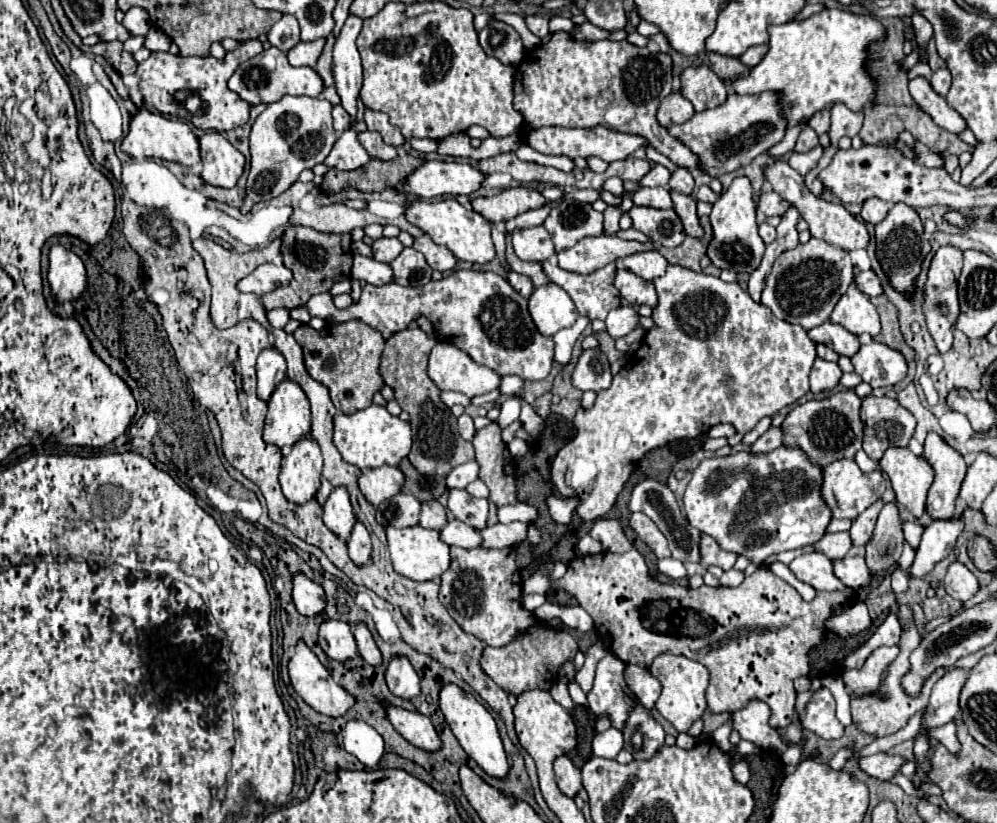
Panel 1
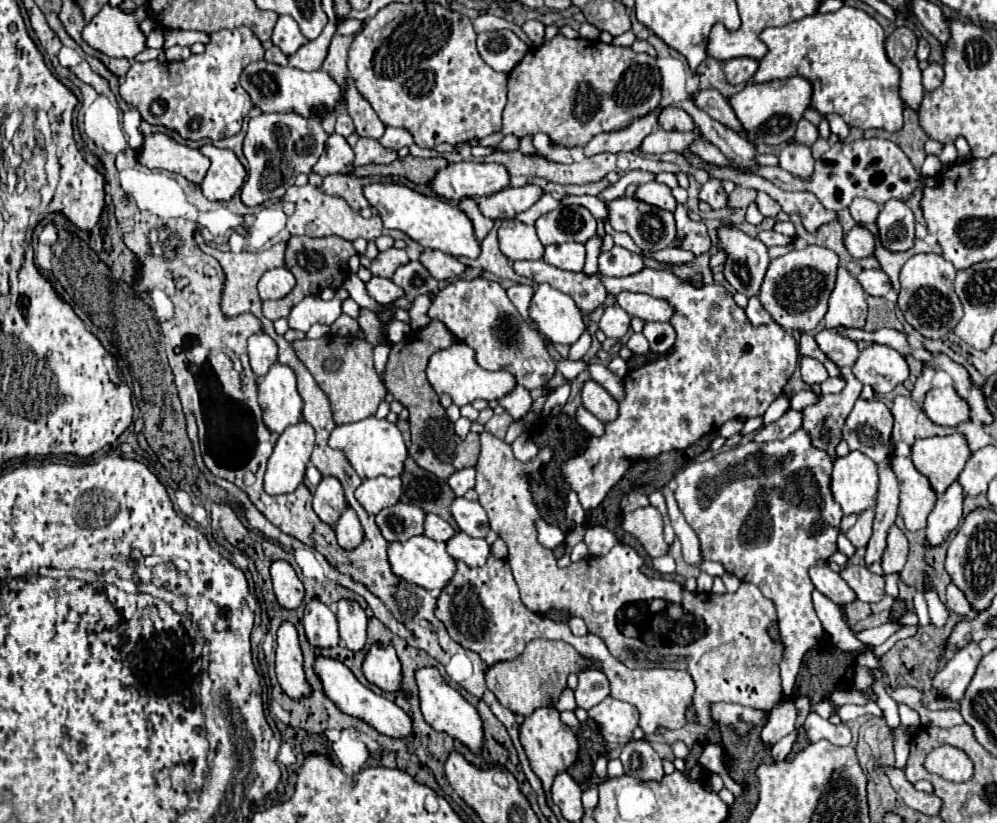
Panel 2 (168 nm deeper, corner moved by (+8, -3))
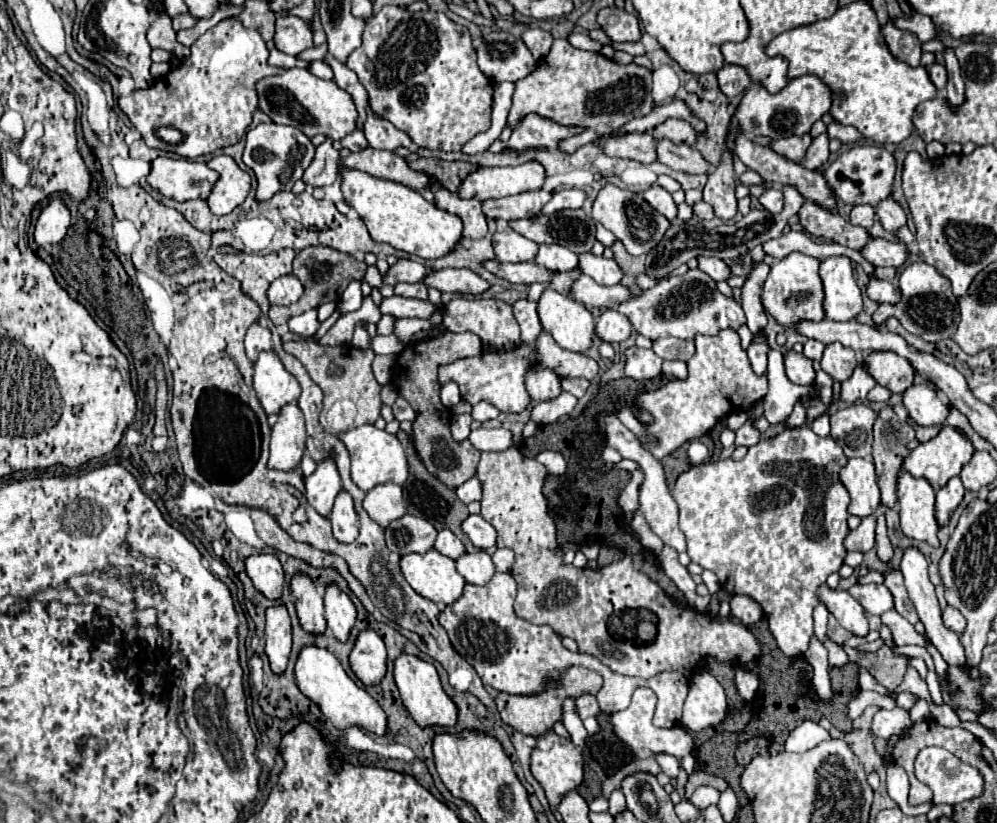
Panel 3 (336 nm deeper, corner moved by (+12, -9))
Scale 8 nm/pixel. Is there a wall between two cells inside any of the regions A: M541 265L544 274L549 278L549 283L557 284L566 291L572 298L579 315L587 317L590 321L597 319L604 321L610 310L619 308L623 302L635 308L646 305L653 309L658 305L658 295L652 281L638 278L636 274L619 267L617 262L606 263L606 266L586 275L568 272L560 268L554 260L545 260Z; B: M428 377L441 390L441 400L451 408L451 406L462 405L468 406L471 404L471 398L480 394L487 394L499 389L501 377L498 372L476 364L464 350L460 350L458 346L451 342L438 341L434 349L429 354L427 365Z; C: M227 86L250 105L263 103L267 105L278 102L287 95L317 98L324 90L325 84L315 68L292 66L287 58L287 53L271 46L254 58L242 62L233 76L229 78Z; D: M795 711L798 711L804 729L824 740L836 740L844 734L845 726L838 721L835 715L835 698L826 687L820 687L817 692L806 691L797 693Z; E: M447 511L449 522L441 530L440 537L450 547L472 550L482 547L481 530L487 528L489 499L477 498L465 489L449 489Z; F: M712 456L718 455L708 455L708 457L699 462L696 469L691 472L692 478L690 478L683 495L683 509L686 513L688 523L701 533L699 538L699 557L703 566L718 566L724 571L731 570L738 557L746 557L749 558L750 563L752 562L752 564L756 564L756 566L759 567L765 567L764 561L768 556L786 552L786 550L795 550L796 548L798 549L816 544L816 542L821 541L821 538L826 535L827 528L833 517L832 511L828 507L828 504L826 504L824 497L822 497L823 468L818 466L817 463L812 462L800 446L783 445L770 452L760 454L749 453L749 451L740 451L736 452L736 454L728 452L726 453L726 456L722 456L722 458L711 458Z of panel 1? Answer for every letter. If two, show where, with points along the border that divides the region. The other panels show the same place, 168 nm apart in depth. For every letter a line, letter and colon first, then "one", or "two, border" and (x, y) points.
A: two, border (618, 266), (613, 279), (613, 285), (618, 290), (622, 302)
B: two, border (441, 391), (459, 391), (470, 398)
C: one
D: one
E: two, border (450, 516), (461, 519), (479, 531)
F: two, border (701, 533), (707, 533), (727, 552), (732, 552), (739, 556)

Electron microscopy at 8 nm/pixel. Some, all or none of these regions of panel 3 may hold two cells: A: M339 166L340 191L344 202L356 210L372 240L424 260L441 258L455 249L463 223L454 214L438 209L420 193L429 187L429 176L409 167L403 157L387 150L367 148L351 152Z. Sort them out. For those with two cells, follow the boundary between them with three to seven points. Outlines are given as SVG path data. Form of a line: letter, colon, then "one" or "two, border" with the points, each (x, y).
A: two, border (342, 165), (358, 168), (382, 178), (396, 180), (419, 193)

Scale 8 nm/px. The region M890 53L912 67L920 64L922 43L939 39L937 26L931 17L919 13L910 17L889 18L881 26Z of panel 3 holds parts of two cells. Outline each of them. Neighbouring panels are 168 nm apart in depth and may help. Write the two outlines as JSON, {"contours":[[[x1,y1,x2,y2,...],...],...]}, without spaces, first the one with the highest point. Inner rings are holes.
{"contours":[[[919,13,912,14,910,17,903,15,902,18,893,18,893,21,898,29,910,31,910,33,916,35,920,44,939,39,936,24,931,17,926,15]],[[889,18,886,24,881,26,881,33,886,40,890,53,898,60,902,60,912,67,917,67,920,64,922,55,922,44,916,38,916,35,898,29,894,24,893,18]]]}

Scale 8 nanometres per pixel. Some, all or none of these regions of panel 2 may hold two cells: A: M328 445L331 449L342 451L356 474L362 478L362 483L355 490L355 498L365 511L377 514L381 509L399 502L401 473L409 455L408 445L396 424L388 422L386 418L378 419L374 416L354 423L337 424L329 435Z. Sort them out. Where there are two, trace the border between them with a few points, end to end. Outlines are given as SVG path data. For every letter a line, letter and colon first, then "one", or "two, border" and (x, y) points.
A: two, border (400, 476), (381, 475), (362, 478)

